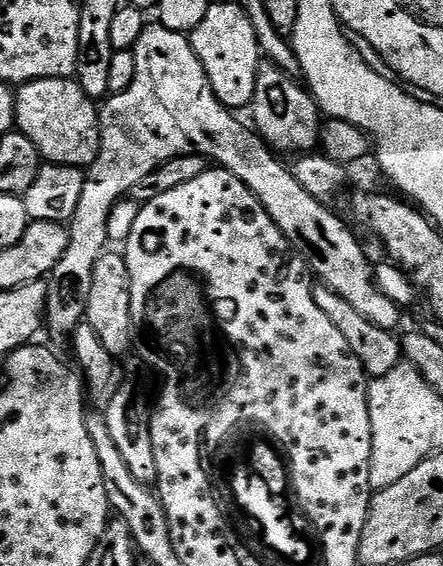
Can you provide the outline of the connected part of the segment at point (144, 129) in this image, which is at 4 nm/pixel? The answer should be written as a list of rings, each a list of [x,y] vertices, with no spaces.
[[[153,22],[149,23],[142,30],[142,38],[138,38],[136,47],[134,49],[136,54],[136,69],[134,70],[134,82],[130,82],[130,90],[122,90],[121,92],[109,95],[107,99],[103,101],[102,107],[99,109],[100,114],[100,149],[98,150],[98,158],[94,163],[89,164],[84,172],[84,185],[82,186],[82,198],[78,198],[78,210],[74,210],[70,223],[67,225],[68,229],[68,245],[66,246],[65,253],[62,254],[62,258],[58,258],[58,266],[54,266],[54,270],[48,273],[46,277],[46,283],[48,286],[48,297],[46,298],[46,306],[44,307],[44,314],[46,317],[46,332],[52,335],[51,343],[67,345],[71,337],[76,335],[76,327],[79,324],[85,323],[86,313],[88,311],[88,291],[90,290],[90,282],[92,281],[92,271],[94,270],[94,262],[98,262],[98,258],[103,256],[106,249],[109,247],[110,241],[108,239],[108,231],[106,230],[106,222],[108,221],[108,215],[110,210],[120,199],[127,197],[134,186],[138,186],[138,182],[142,182],[142,178],[146,178],[146,174],[150,174],[158,166],[162,166],[170,158],[178,158],[179,156],[203,156],[205,160],[211,162],[213,165],[225,168],[226,171],[232,172],[234,178],[238,178],[242,183],[247,186],[249,190],[260,200],[261,206],[263,206],[266,214],[274,222],[274,226],[278,228],[282,235],[284,235],[285,241],[289,245],[292,244],[301,252],[302,255],[308,259],[308,264],[314,271],[320,275],[320,280],[337,296],[340,300],[345,300],[353,309],[351,310],[355,315],[362,317],[363,320],[371,322],[377,330],[384,330],[384,328],[392,328],[400,320],[401,309],[394,302],[387,300],[380,292],[380,289],[376,287],[376,281],[374,279],[373,265],[368,265],[368,256],[364,253],[362,245],[356,241],[356,236],[350,229],[344,225],[343,220],[335,216],[334,213],[328,209],[329,205],[325,201],[319,200],[311,196],[307,190],[302,186],[302,182],[298,182],[298,178],[294,178],[294,174],[291,169],[282,164],[280,159],[273,149],[269,148],[259,135],[254,134],[253,129],[249,127],[247,123],[243,124],[239,120],[239,115],[234,114],[233,109],[227,108],[225,104],[220,102],[220,99],[214,94],[212,89],[212,83],[208,81],[208,75],[204,72],[202,62],[194,54],[192,49],[192,41],[185,33],[175,32],[170,30],[166,25]]]

